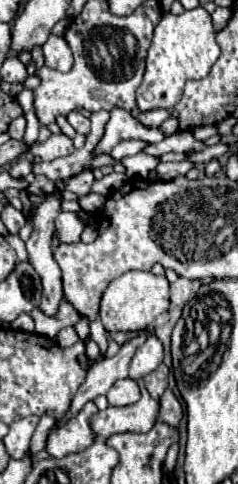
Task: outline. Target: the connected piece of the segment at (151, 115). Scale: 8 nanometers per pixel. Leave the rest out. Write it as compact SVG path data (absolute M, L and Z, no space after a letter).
M148 110L136 114L136 120L142 122L146 128L160 128L162 122L168 118L170 118L170 110Z

